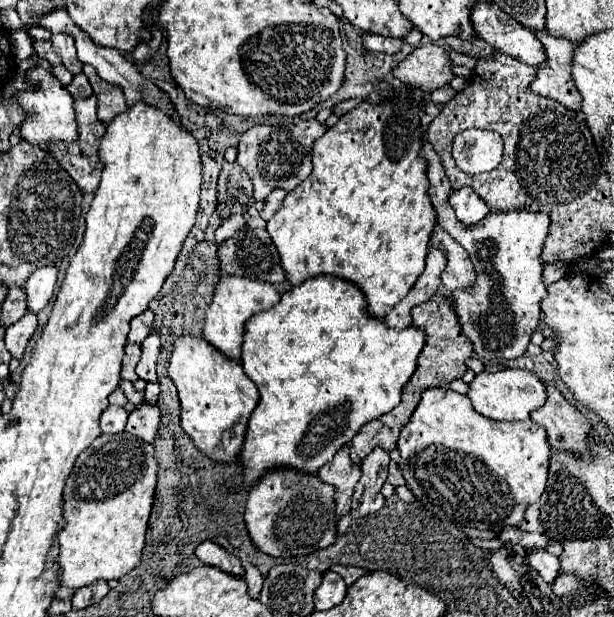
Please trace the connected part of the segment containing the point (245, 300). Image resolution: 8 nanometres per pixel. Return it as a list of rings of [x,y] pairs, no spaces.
[[[240,276],[220,278],[218,284],[214,286],[214,296],[212,296],[212,302],[204,316],[204,338],[210,344],[214,344],[222,354],[240,358],[246,320],[252,318],[254,314],[264,312],[264,310],[272,308],[274,304],[278,304],[280,296],[282,296],[280,288],[276,288],[274,284],[268,284],[268,282],[248,280],[248,278],[240,278]]]

